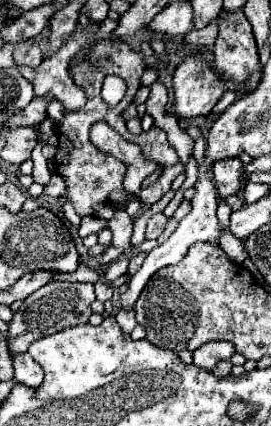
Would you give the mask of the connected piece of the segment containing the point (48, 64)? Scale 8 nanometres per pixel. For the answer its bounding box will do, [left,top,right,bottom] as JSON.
[21,32,89,112]

